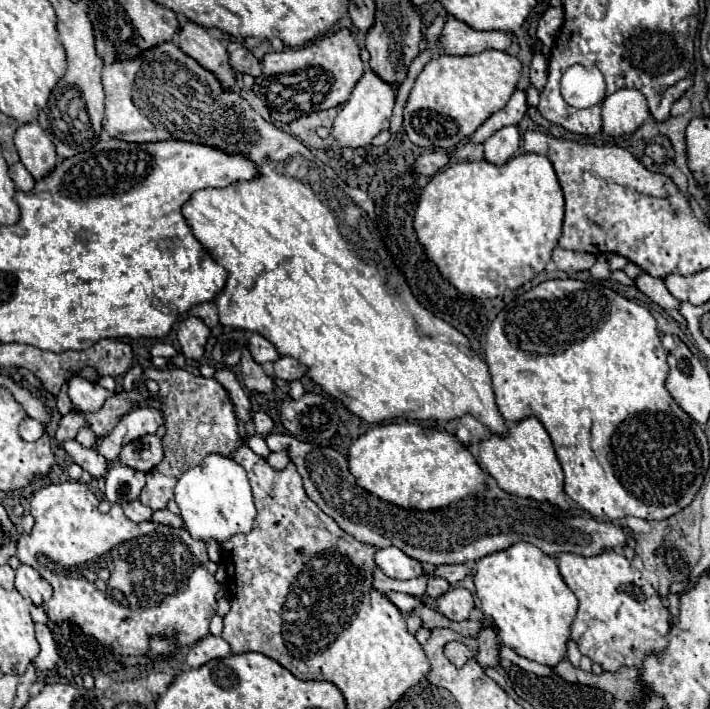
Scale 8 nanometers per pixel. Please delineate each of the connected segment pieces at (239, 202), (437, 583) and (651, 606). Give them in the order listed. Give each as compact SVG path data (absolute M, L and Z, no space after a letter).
M164 41L160 45L154 45L134 59L116 57L114 61L106 63L102 69L102 85L106 91L106 117L104 117L102 125L110 137L120 139L120 141L128 141L128 143L156 143L156 141L168 141L168 139L190 141L190 143L216 147L228 155L244 155L248 161L256 163L258 173L250 181L234 181L228 187L220 187L220 189L208 187L208 189L204 189L204 193L192 193L192 197L182 205L182 215L184 215L186 223L190 225L194 237L200 241L202 249L218 265L222 265L228 271L226 287L216 295L216 307L218 307L218 317L220 317L222 325L264 335L268 341L272 341L276 345L276 349L282 355L290 355L290 357L298 359L300 363L304 363L310 369L308 377L312 381L316 381L328 395L340 399L354 415L358 415L360 419L364 419L368 423L382 423L382 421L390 421L394 417L404 417L410 421L420 421L420 419L448 421L448 419L458 419L460 415L466 415L468 411L472 411L472 415L476 415L476 419L484 419L484 423L488 423L492 433L504 435L506 421L502 419L502 415L496 407L496 401L494 401L488 365L478 359L478 355L470 349L468 339L458 329L454 329L446 321L438 319L434 313L424 309L414 299L410 287L406 285L404 277L396 271L396 265L392 263L392 257L388 255L388 251L382 243L382 235L376 227L374 203L368 199L368 195L364 191L346 185L346 181L340 179L332 167L328 167L320 157L316 157L296 137L292 137L290 133L286 133L286 131L274 127L272 123L268 123L266 119L262 119L250 107L250 103L242 97L240 89L232 89L232 91L224 89L212 71L204 69L196 59L186 55L174 41Z
M436 577L436 579L428 581L428 595L434 597L434 599L444 595L448 589L450 589L450 583L446 579L442 579L442 577Z
M608 549L594 557L558 553L556 559L566 585L580 603L570 637L578 643L582 655L600 663L604 671L616 671L622 665L640 667L646 655L662 651L668 645L670 613L654 587L624 555Z

